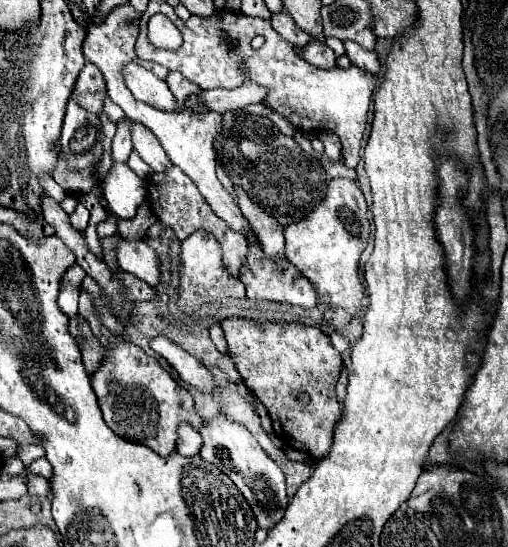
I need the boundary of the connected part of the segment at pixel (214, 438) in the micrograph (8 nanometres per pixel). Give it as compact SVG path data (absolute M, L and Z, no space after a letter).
M216 418L206 422L202 428L202 458L206 462L216 464L228 478L238 486L246 502L252 506L252 512L256 514L258 528L272 528L280 518L284 516L284 510L288 506L286 498L286 478L280 466L260 448L260 444L254 440L248 430L236 422L228 422L226 418Z

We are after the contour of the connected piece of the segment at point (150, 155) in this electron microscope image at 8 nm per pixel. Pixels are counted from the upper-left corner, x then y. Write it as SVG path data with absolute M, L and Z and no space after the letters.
M130 122L128 124L130 128L130 134L132 134L132 144L134 144L134 150L138 152L138 156L154 170L154 172L166 172L172 162L168 160L168 156L164 154L158 138L144 126L136 124L136 122Z

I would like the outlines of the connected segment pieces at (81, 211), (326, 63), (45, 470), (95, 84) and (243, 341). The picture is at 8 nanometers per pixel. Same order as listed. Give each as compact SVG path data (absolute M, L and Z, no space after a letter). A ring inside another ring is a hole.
M78 202L78 206L76 206L76 210L74 210L74 214L70 216L70 222L72 222L72 226L76 228L76 230L86 230L86 226L88 226L88 218L90 218L90 214L88 214L88 208L82 204L82 202Z
M312 40L308 46L302 48L302 58L316 68L326 68L326 70L336 68L336 54L318 40Z
M38 458L34 460L30 466L28 466L30 472L38 474L38 476L44 476L44 478L50 478L52 476L52 466L46 462L46 458Z
M86 62L86 66L82 68L76 84L74 84L74 92L72 92L72 100L76 100L76 104L88 112L102 112L102 100L106 96L106 86L104 86L104 76L100 74L100 70Z
M224 320L224 322L222 322L222 330L224 330L226 342L228 342L228 356L232 358L234 366L236 366L236 370L240 372L242 382L248 386L248 390L268 408L268 414L270 414L270 418L272 418L272 422L274 422L274 434L276 434L286 446L290 446L290 448L302 450L302 452L306 452L306 454L310 454L310 456L314 456L314 458L324 458L324 454L328 454L328 450L330 450L330 446L332 446L334 426L338 424L338 420L340 420L340 416L342 416L340 404L338 404L338 400L336 400L336 382L338 382L338 378L340 378L342 358L340 358L340 354L334 350L330 338L328 338L324 332L320 332L318 328L314 328L314 326L304 326L304 324L286 324L286 326L280 326L280 324L254 324L254 322L248 322L248 320ZM300 394L308 394L310 402L308 402L308 404L302 404L302 402L298 400Z

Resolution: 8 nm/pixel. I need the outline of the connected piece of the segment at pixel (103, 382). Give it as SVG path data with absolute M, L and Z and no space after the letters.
M118 340L106 348L100 368L92 374L92 388L98 396L104 422L124 440L144 444L160 456L176 452L180 422L188 422L200 432L204 418L194 410L192 394L182 388L158 362L128 340Z

